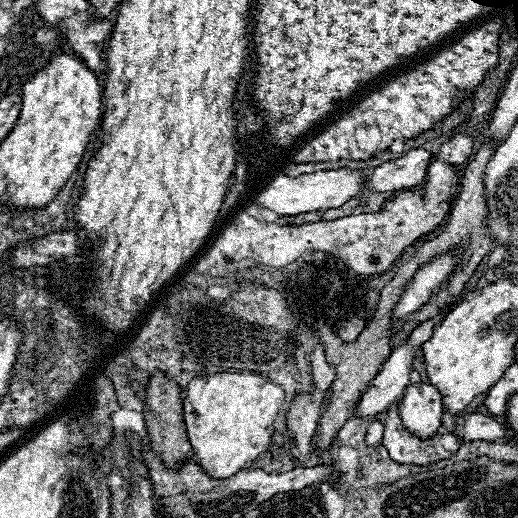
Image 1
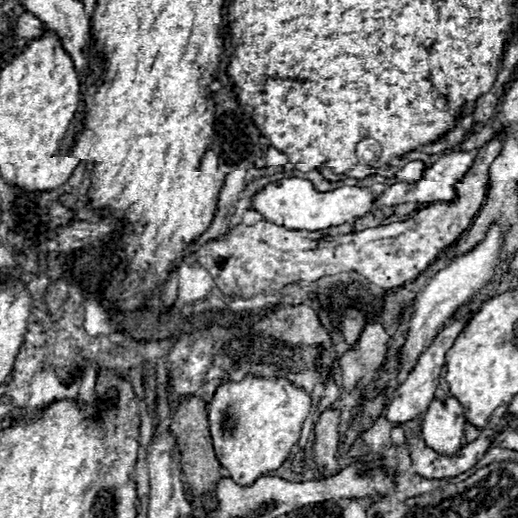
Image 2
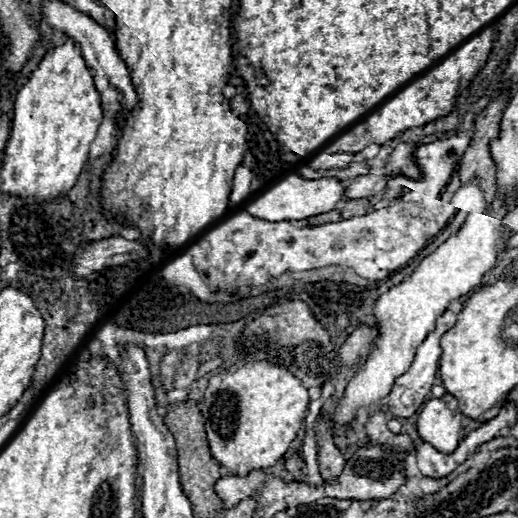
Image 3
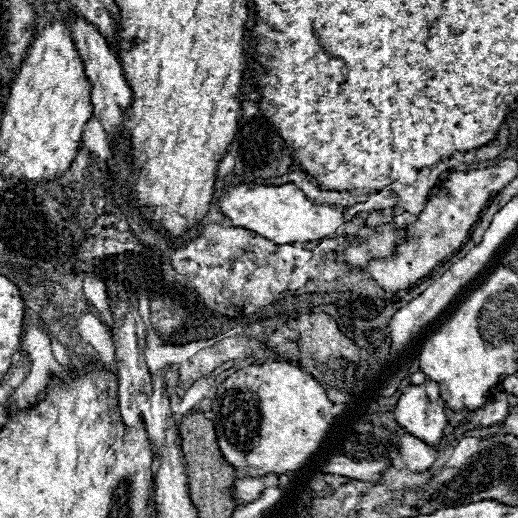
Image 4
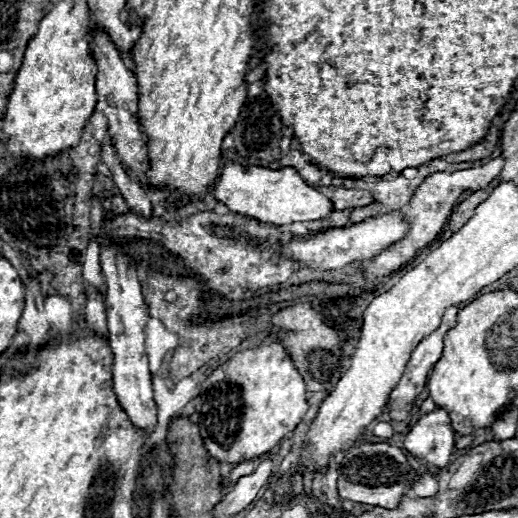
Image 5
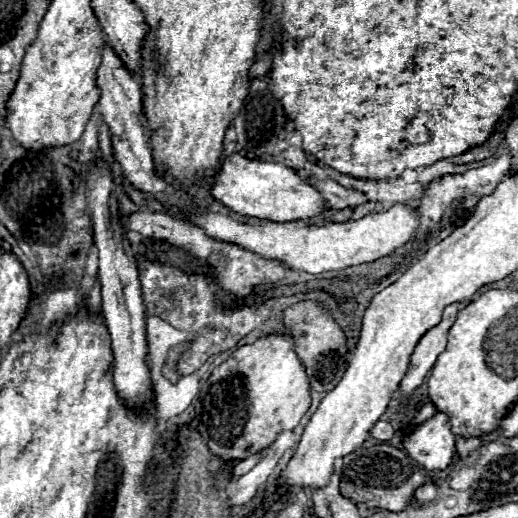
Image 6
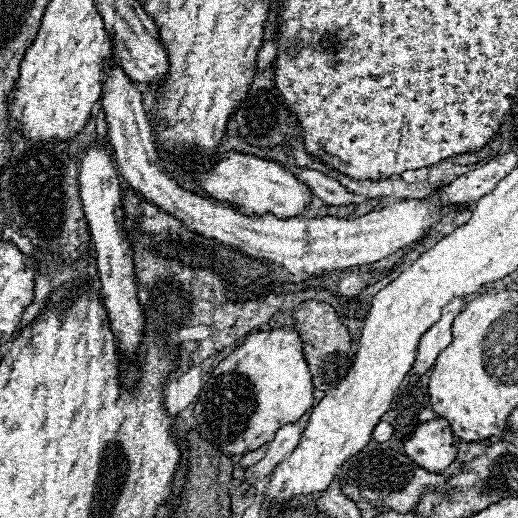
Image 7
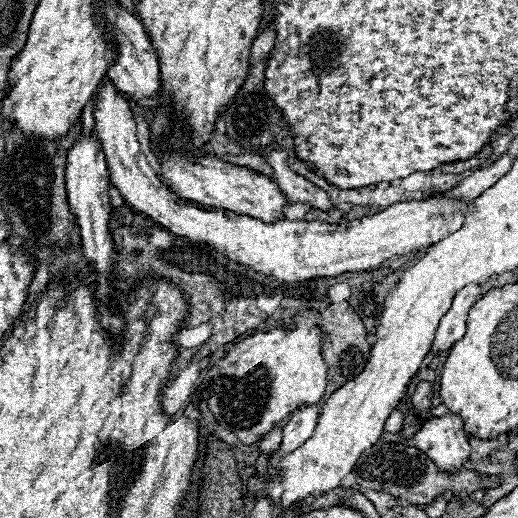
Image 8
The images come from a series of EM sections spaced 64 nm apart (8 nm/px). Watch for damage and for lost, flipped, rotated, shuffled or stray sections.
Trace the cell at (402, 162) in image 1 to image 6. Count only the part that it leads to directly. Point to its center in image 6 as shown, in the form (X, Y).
(337, 198)

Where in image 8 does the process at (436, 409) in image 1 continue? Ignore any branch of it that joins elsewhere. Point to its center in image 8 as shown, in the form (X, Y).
(444, 440)

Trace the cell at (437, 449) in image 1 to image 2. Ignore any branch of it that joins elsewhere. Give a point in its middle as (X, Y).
(430, 464)

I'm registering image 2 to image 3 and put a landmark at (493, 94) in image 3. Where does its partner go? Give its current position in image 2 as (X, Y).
(501, 117)

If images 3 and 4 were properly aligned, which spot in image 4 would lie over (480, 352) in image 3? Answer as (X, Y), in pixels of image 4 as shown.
(462, 336)

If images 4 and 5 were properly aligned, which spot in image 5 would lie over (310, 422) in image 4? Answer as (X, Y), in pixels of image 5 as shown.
(282, 410)

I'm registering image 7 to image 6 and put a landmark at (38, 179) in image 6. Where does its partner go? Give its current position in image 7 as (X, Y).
(38, 179)

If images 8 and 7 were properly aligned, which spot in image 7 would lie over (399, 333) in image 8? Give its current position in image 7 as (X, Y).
(387, 340)

